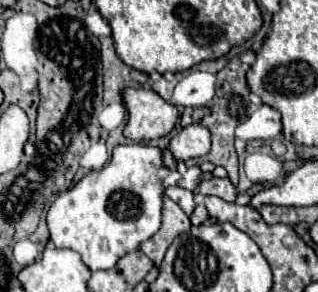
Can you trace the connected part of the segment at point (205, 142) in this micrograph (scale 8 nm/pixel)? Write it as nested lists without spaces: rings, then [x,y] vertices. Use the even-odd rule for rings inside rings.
[[[193,123],[185,129],[181,129],[169,143],[169,149],[173,153],[173,157],[177,161],[187,161],[187,159],[195,159],[195,157],[205,157],[211,149],[211,139],[209,139],[209,131],[199,125]]]

